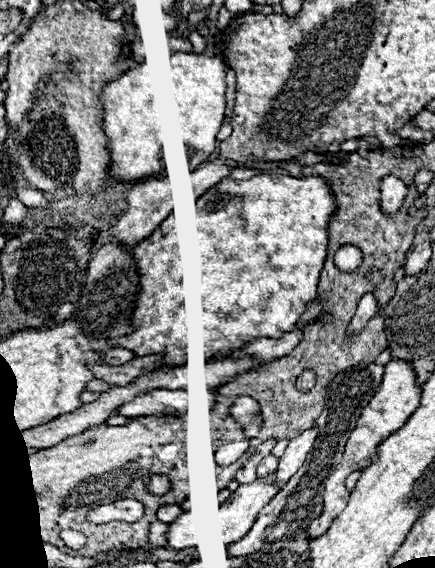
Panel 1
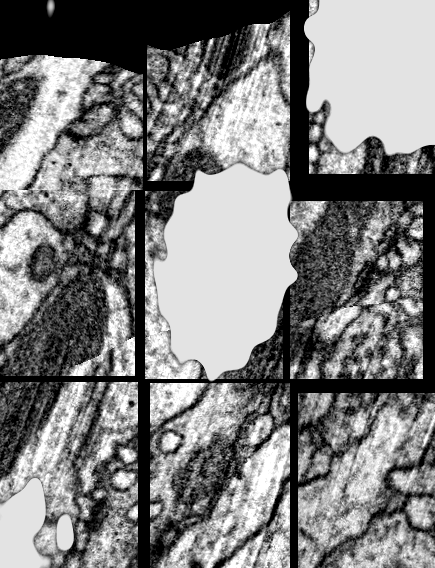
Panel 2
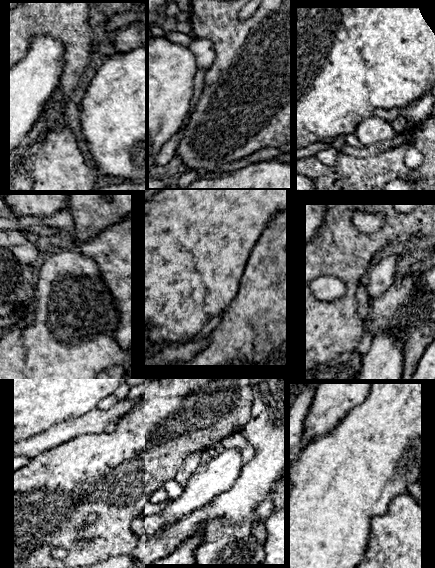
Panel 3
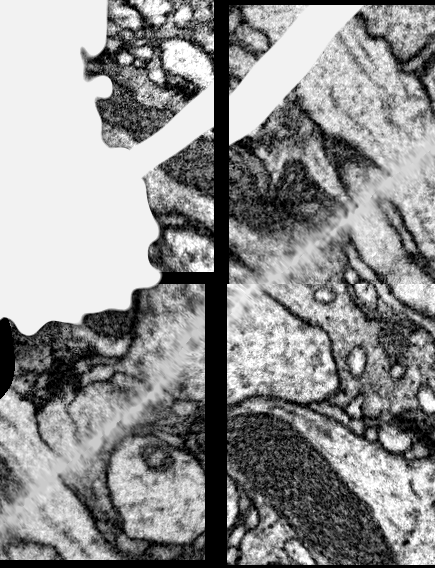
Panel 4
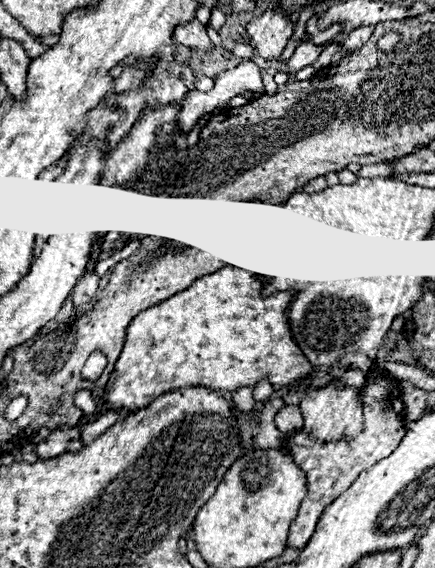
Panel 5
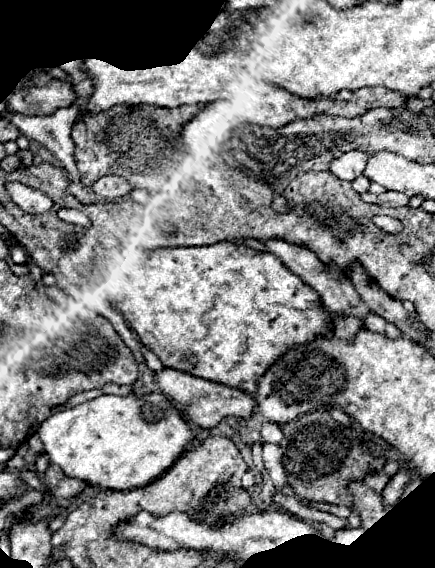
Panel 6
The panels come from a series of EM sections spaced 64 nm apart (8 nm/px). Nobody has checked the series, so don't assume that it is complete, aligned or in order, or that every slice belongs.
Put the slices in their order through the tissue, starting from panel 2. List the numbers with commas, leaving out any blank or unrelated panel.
2, 5, 4, 3, 6, 1

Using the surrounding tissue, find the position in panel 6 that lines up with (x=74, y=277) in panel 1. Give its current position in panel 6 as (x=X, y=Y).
(x=304, y=422)

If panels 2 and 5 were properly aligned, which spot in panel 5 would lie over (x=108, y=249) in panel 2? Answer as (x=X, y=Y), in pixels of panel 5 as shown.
(x=261, y=404)

